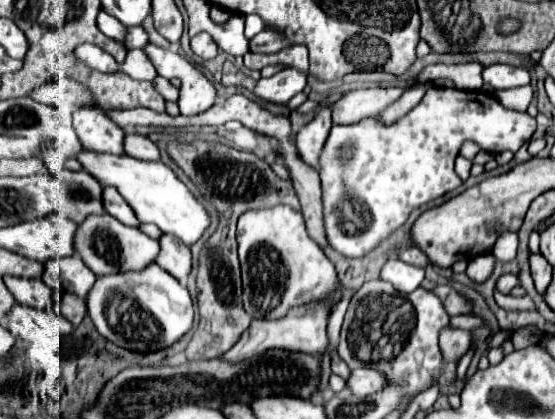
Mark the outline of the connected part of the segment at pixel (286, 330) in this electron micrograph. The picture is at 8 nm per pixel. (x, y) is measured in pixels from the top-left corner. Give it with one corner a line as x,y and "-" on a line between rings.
322,298
322,300
312,300
300,306
294,306
288,310
286,316
278,320
252,320
250,328
242,334
238,344
222,356
222,360
244,360
246,356
254,356
258,352
270,350
270,348
284,348
284,350
298,350
298,352
310,352
314,356
324,356
330,346
328,338
328,318
332,314
332,298

